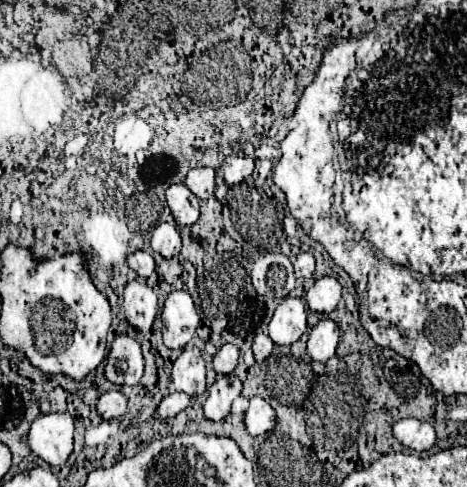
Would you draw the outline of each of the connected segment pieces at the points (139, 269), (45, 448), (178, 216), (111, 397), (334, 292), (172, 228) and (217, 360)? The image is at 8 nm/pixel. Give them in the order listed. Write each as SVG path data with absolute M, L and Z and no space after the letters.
M136 251L136 253L132 253L132 255L128 257L128 265L130 265L130 269L134 269L134 271L138 273L138 277L142 277L142 279L148 279L148 277L154 273L154 269L156 269L152 255L146 253L146 251Z
M68 413L40 415L28 433L30 451L50 467L60 467L72 453L74 421Z
M184 183L168 187L166 201L178 227L190 227L198 221L198 199Z
M116 389L114 391L106 391L104 395L100 395L100 399L96 403L96 411L104 421L116 419L126 411L126 403L128 401L126 401L124 393L120 393Z
M334 277L318 279L306 293L308 307L310 311L316 311L316 313L334 311L340 299L342 299L342 287Z
M162 223L154 229L152 233L152 239L150 239L150 245L156 253L160 253L162 257L170 259L174 255L178 255L182 243L180 243L180 233L178 233L178 227L174 223Z
M222 345L214 355L214 371L218 375L230 375L238 363L238 347L236 345Z

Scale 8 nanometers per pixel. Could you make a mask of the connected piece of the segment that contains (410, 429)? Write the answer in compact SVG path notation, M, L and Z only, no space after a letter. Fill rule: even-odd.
M412 417L394 423L392 425L392 435L404 447L414 449L414 451L428 451L436 441L434 427L426 421L418 421L418 419L412 419Z

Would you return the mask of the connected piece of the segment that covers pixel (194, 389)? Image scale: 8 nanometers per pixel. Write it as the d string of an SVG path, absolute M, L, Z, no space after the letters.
M184 347L172 367L172 387L190 397L198 397L206 391L206 367L200 349Z

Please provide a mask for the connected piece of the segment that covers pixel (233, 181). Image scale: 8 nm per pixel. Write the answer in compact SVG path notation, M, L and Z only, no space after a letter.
M230 155L222 161L222 171L224 171L224 181L228 185L238 185L246 177L252 175L254 159L252 157L242 157L242 155Z

